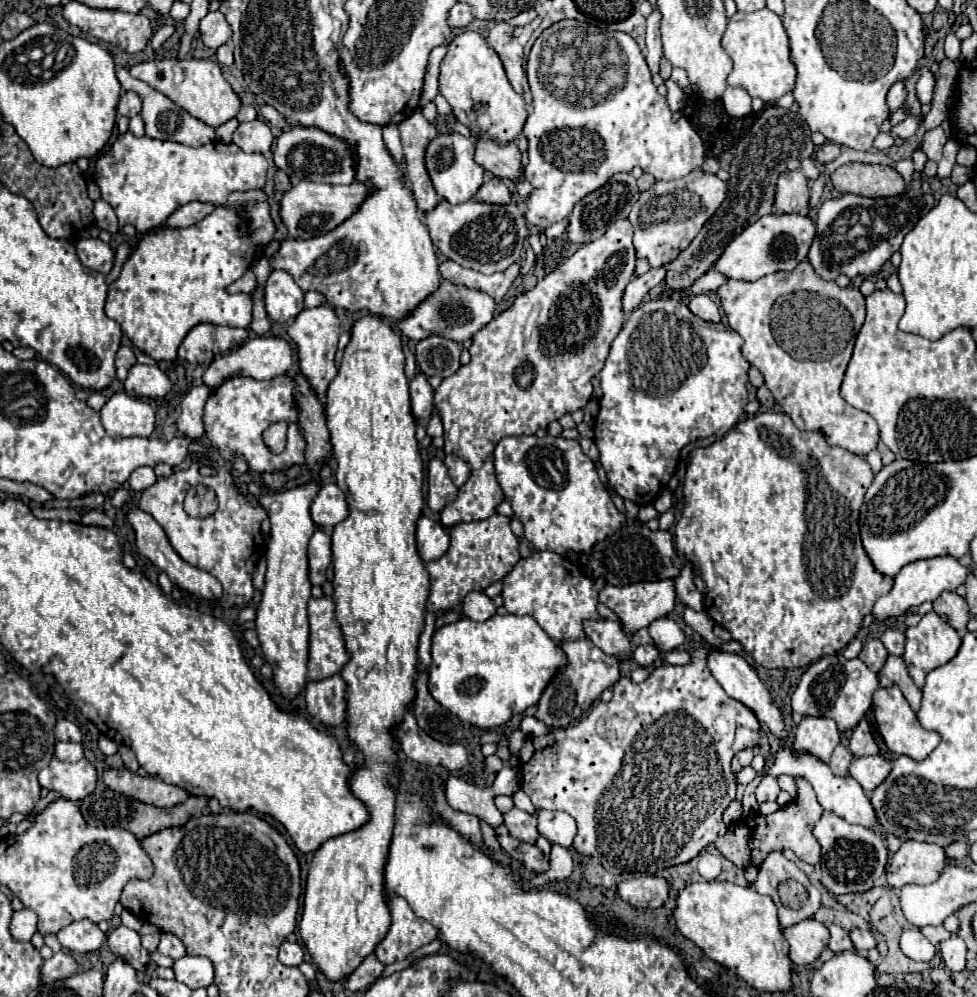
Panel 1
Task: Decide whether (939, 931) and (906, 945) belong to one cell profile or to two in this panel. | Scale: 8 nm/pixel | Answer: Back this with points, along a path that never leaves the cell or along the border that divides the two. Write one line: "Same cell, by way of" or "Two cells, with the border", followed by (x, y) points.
Two cells, with the border (920, 928), (921, 933), (929, 941), (931, 941), (931, 943), (935, 945), (935, 947), (937, 948)

